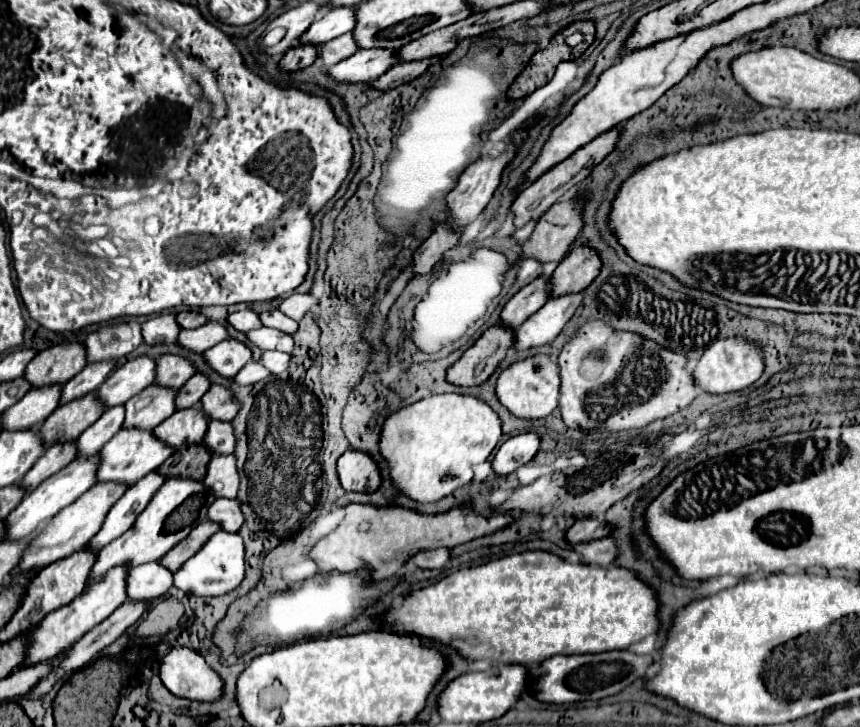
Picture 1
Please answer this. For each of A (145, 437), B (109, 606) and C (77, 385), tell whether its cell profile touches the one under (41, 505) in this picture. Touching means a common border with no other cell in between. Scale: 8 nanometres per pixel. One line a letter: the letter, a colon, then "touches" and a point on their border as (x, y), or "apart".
A: touches (98, 466)
B: apart
C: apart

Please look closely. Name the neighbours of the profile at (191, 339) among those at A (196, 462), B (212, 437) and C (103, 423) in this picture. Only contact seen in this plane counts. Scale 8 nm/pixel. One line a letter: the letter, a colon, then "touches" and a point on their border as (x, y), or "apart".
A: apart
B: apart
C: apart

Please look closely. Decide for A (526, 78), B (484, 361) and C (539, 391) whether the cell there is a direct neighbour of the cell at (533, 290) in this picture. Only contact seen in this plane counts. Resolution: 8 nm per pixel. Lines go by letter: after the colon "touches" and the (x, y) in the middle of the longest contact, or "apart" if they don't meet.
A: apart
B: touches (507, 325)
C: apart

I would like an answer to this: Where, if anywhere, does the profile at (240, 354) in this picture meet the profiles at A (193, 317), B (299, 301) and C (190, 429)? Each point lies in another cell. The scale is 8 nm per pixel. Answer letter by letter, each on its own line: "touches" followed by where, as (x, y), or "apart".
A: apart
B: apart
C: apart

